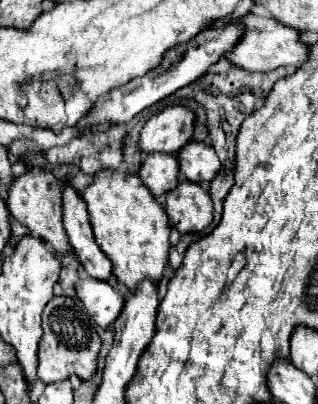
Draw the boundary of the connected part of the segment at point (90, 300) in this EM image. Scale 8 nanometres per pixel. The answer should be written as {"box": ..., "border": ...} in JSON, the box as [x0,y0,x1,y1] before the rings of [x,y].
{"box":[76,277,124,327],"border":[[[82,277],[76,283],[76,295],[100,327],[114,323],[124,307],[124,297],[110,283],[92,277]]]}

